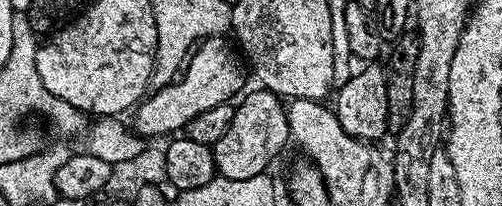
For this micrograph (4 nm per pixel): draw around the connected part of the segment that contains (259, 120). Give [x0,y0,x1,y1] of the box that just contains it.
[213,87,290,180]

